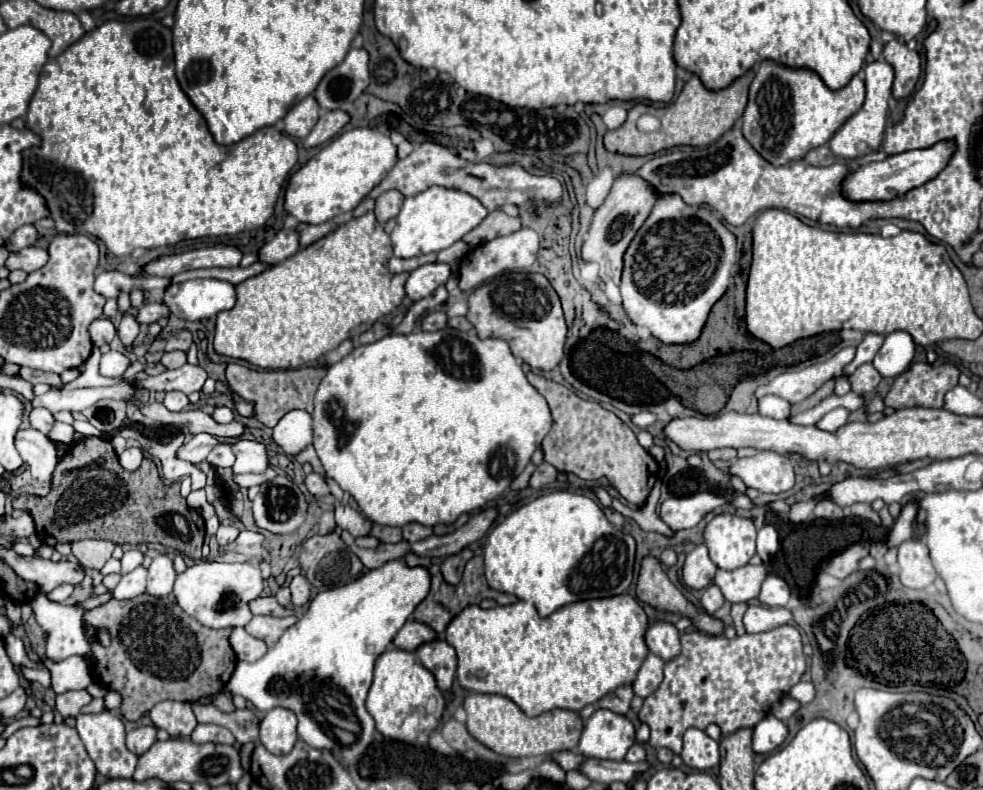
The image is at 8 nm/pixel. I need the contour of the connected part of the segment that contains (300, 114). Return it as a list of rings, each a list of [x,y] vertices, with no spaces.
[[[306,96],[284,116],[284,130],[292,138],[306,138],[310,134],[310,128],[314,128],[314,124],[318,122],[318,116],[320,116],[318,112],[320,108],[314,96]]]

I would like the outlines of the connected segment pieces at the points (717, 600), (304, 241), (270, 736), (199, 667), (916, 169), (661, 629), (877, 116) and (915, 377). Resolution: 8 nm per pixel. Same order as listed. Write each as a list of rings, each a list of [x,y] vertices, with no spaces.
[[[710,584],[710,586],[704,590],[700,602],[702,602],[702,608],[704,608],[708,614],[714,614],[718,608],[722,608],[724,596],[722,596],[722,592],[720,592],[720,588],[718,588],[716,584]]]
[[[332,220],[324,222],[324,224],[298,224],[296,232],[300,234],[300,246],[310,246],[314,242],[318,242],[320,238],[324,238],[332,228],[336,228],[336,224]]]
[[[272,708],[260,722],[260,744],[272,754],[286,754],[296,744],[296,716],[286,708]]]
[[[142,594],[126,602],[112,598],[106,606],[86,612],[84,622],[90,622],[94,628],[108,628],[112,634],[112,642],[108,648],[104,648],[98,642],[92,644],[94,656],[98,660],[98,666],[92,670],[92,676],[100,686],[106,686],[108,690],[116,690],[122,694],[120,712],[126,720],[132,722],[138,720],[142,712],[150,710],[154,704],[162,700],[194,702],[198,698],[216,696],[228,684],[236,666],[236,654],[228,642],[232,628],[212,630],[202,626],[196,618],[192,618],[178,606],[174,596],[154,598],[150,594]]]
[[[940,140],[930,148],[908,150],[908,152],[888,156],[880,162],[860,164],[856,170],[852,170],[842,180],[842,196],[850,202],[888,202],[888,200],[894,200],[894,198],[904,196],[906,192],[926,184],[934,176],[938,176],[938,172],[942,172],[946,168],[946,164],[950,162],[954,152],[956,152],[954,140]]]
[[[650,620],[644,640],[646,640],[646,646],[650,648],[650,652],[660,656],[662,660],[672,660],[680,652],[680,632],[670,622]]]
[[[876,60],[872,64],[866,64],[864,68],[864,82],[866,82],[866,100],[864,106],[850,116],[850,120],[846,120],[846,124],[832,136],[830,140],[830,150],[838,156],[838,158],[864,158],[870,152],[878,150],[882,140],[884,140],[884,126],[886,126],[886,116],[888,116],[888,98],[892,94],[892,82],[894,82],[894,70],[890,68],[888,62],[884,60]]]
[[[914,362],[896,378],[884,404],[890,408],[944,408],[944,396],[958,384],[960,371],[952,364],[932,366]]]

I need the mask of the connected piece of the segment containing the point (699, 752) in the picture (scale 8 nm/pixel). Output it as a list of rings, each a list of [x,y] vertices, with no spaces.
[[[688,728],[684,734],[684,750],[680,756],[686,766],[708,770],[720,762],[720,748],[718,742],[712,740],[704,730]]]

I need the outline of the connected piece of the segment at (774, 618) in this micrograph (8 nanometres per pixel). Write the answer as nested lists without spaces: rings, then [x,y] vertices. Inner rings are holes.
[[[748,606],[744,614],[746,632],[764,632],[782,624],[788,624],[792,614],[786,608],[766,608],[766,606]]]

